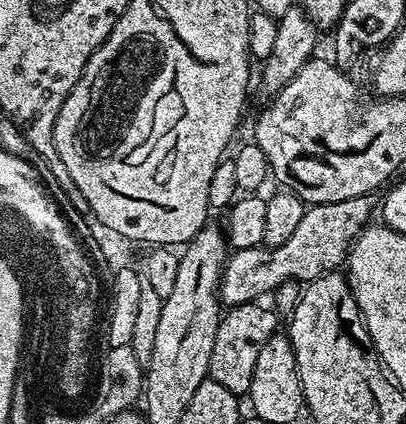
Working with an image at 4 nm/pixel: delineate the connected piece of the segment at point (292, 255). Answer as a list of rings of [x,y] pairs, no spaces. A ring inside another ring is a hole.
[[[367,194],[366,196],[354,196],[350,200],[338,200],[330,204],[309,205],[304,211],[302,221],[298,224],[298,229],[289,236],[286,244],[274,246],[271,249],[259,245],[229,253],[228,260],[224,263],[224,270],[220,273],[221,303],[228,308],[241,306],[247,302],[263,299],[263,294],[278,289],[283,282],[288,282],[291,278],[300,282],[299,284],[307,284],[313,282],[315,278],[321,278],[323,274],[339,271],[345,265],[348,251],[351,250],[356,237],[362,233],[365,226],[373,221],[372,201],[374,201],[373,195]]]

